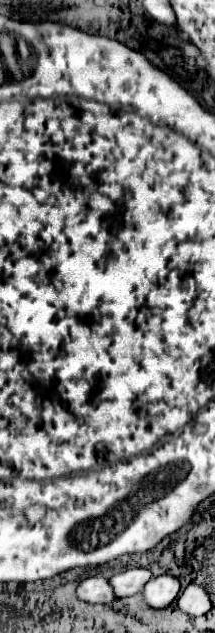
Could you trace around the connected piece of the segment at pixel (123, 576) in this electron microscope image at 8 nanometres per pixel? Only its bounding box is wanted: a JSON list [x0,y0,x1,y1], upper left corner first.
[111,567,153,597]

